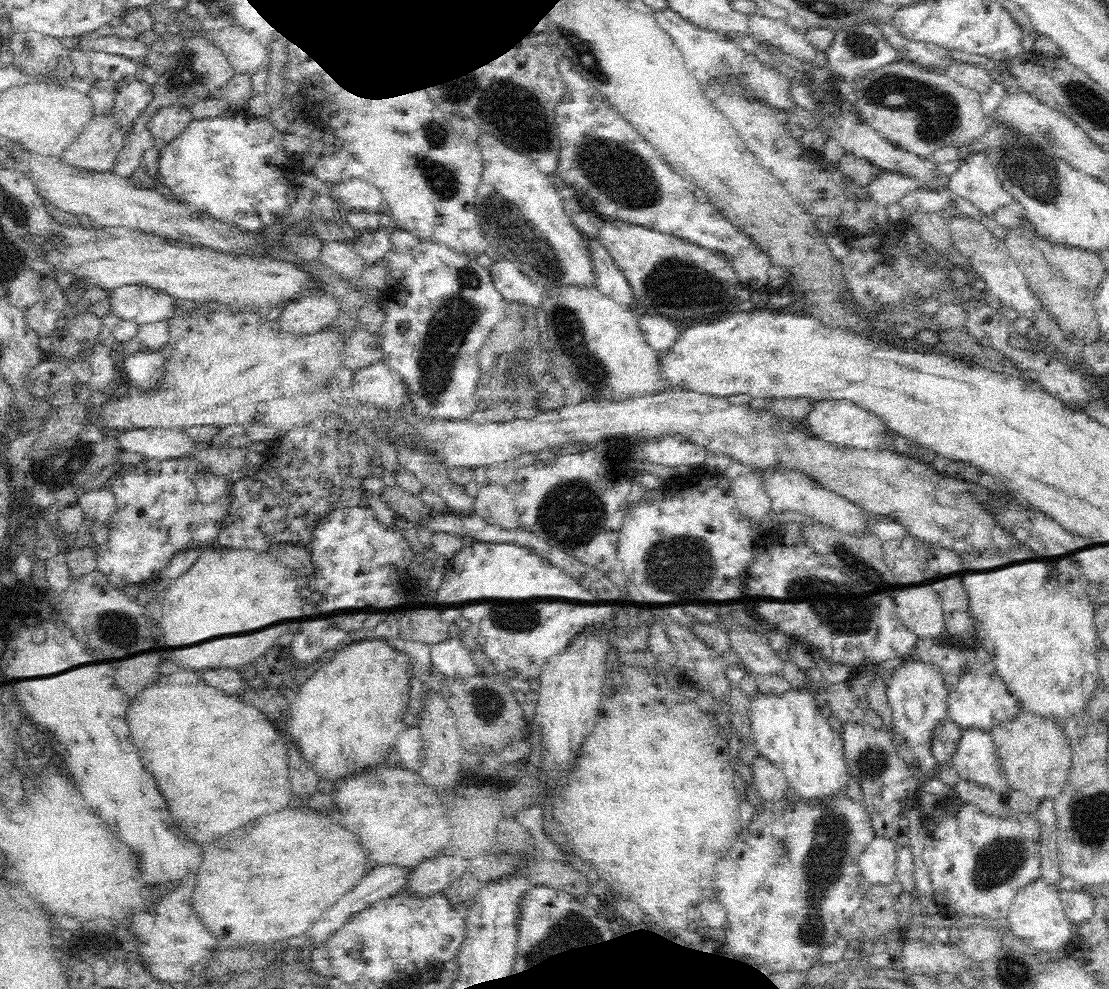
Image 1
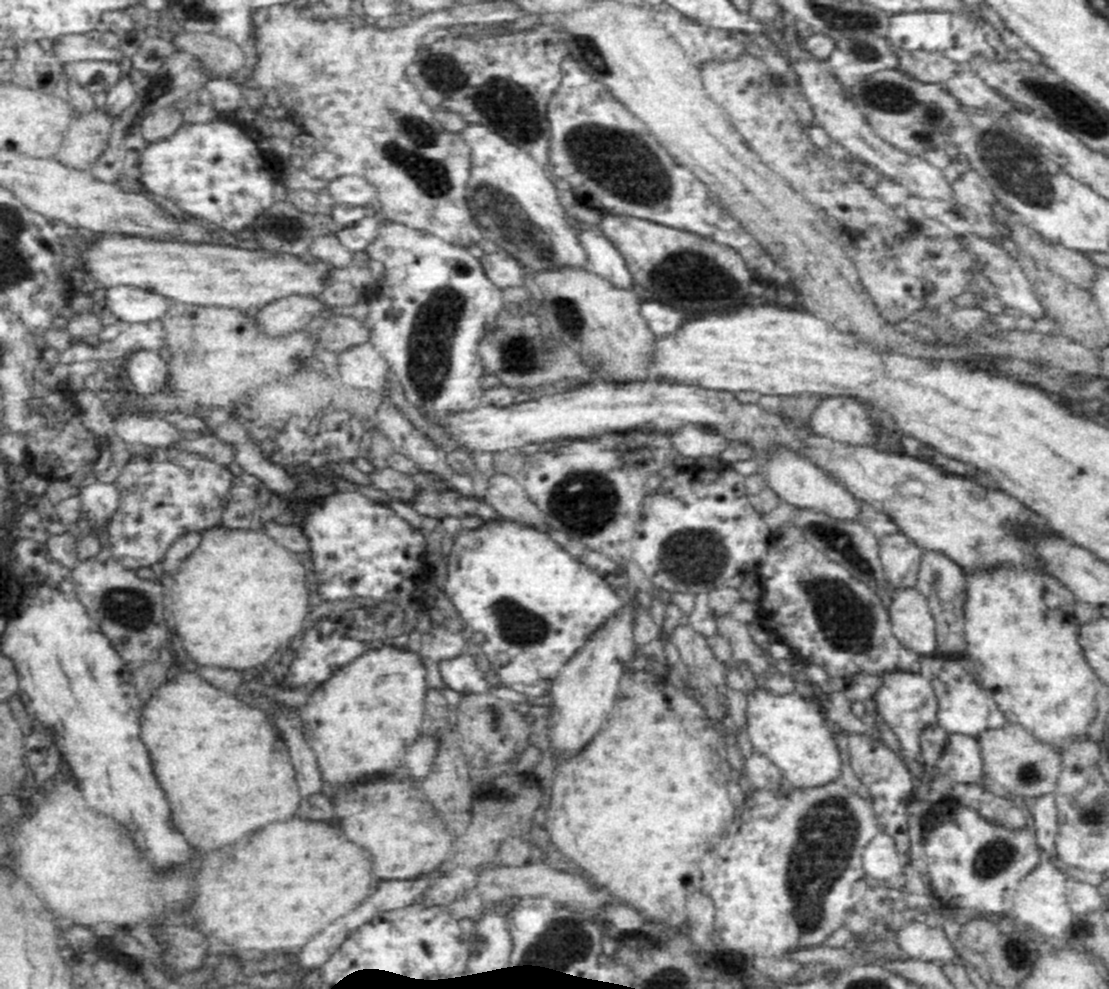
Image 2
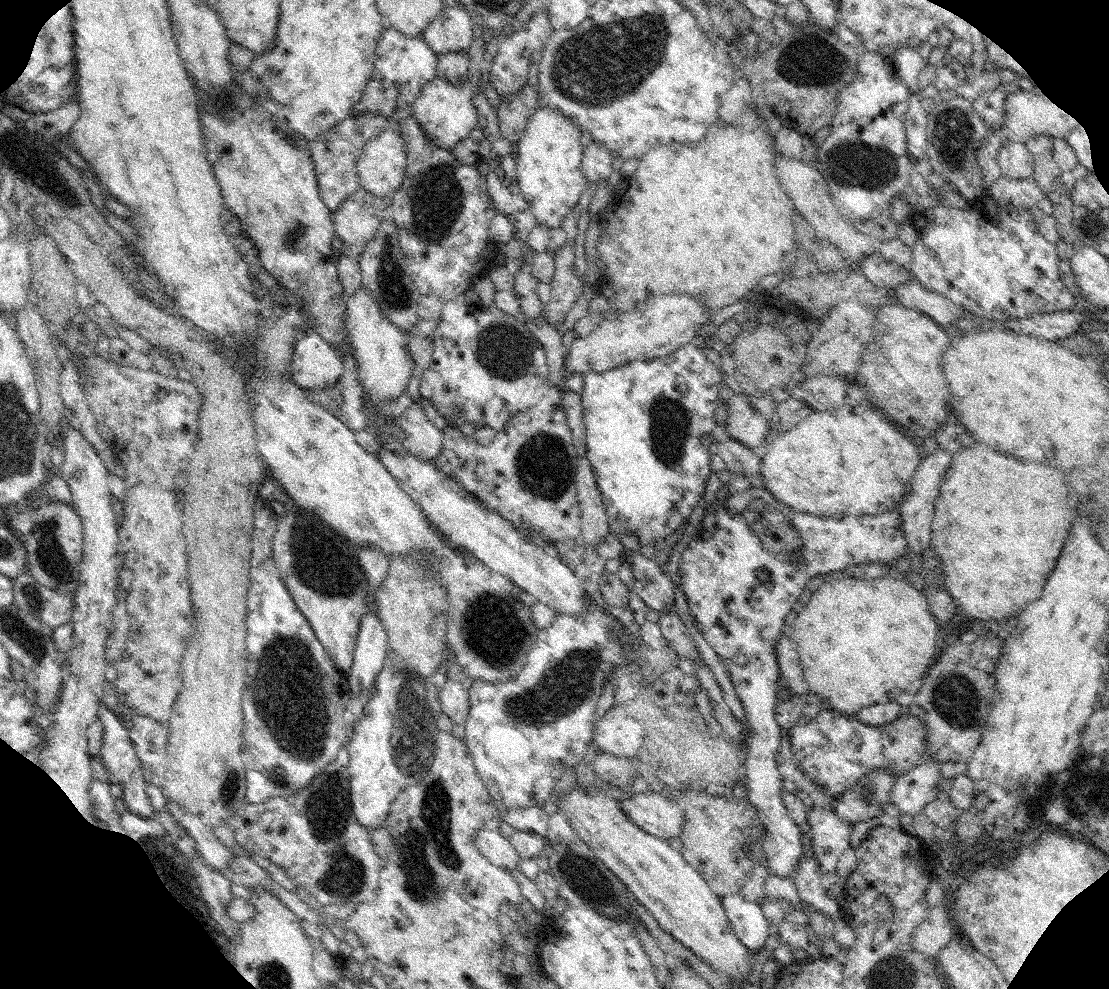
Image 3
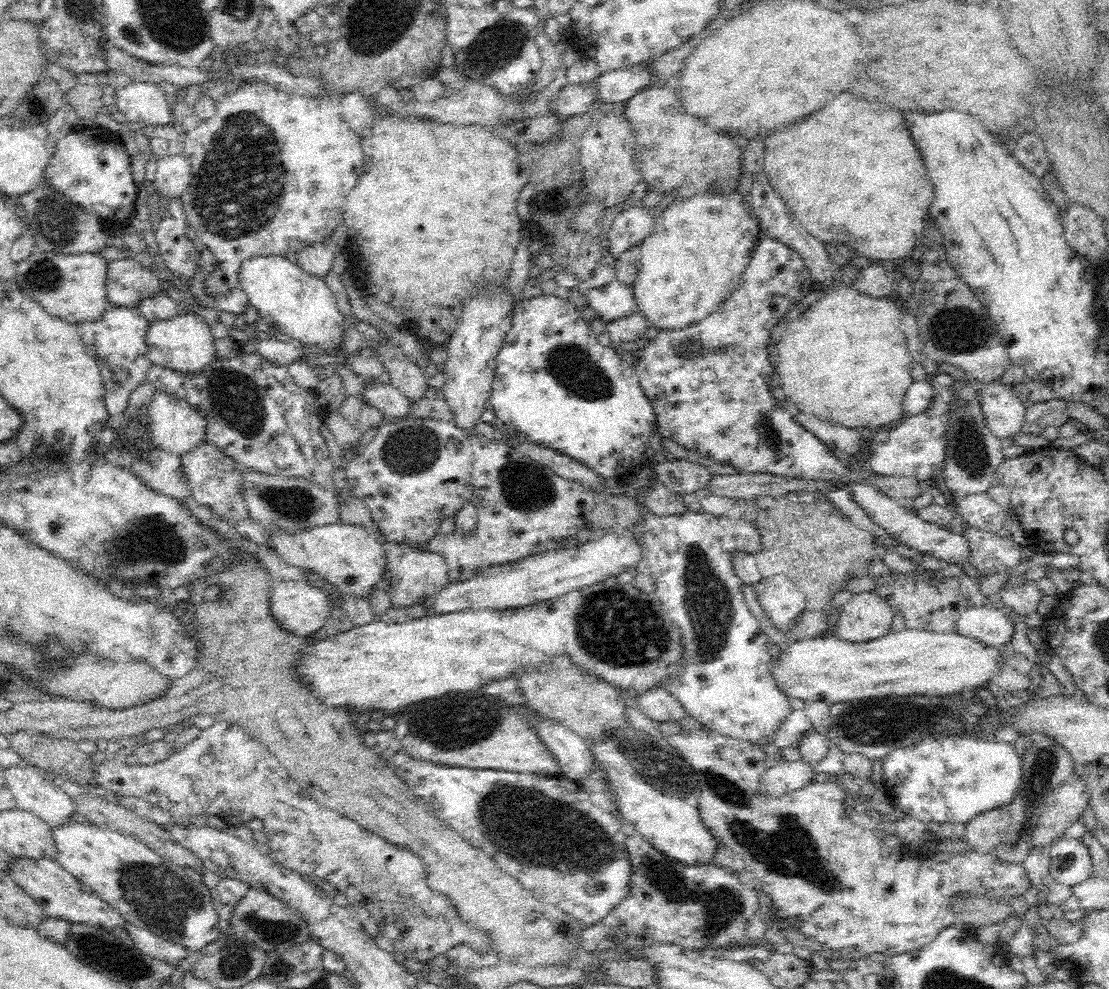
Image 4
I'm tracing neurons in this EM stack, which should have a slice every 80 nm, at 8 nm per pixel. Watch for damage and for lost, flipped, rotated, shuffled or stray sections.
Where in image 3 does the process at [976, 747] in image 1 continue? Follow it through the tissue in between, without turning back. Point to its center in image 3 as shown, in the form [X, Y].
[450, 29]

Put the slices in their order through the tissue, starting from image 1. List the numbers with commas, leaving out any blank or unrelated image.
1, 2, 3, 4

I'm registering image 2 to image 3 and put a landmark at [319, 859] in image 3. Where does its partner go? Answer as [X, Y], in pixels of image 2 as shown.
[477, 64]

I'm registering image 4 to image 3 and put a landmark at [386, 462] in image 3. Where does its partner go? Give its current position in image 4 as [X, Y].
[423, 613]

